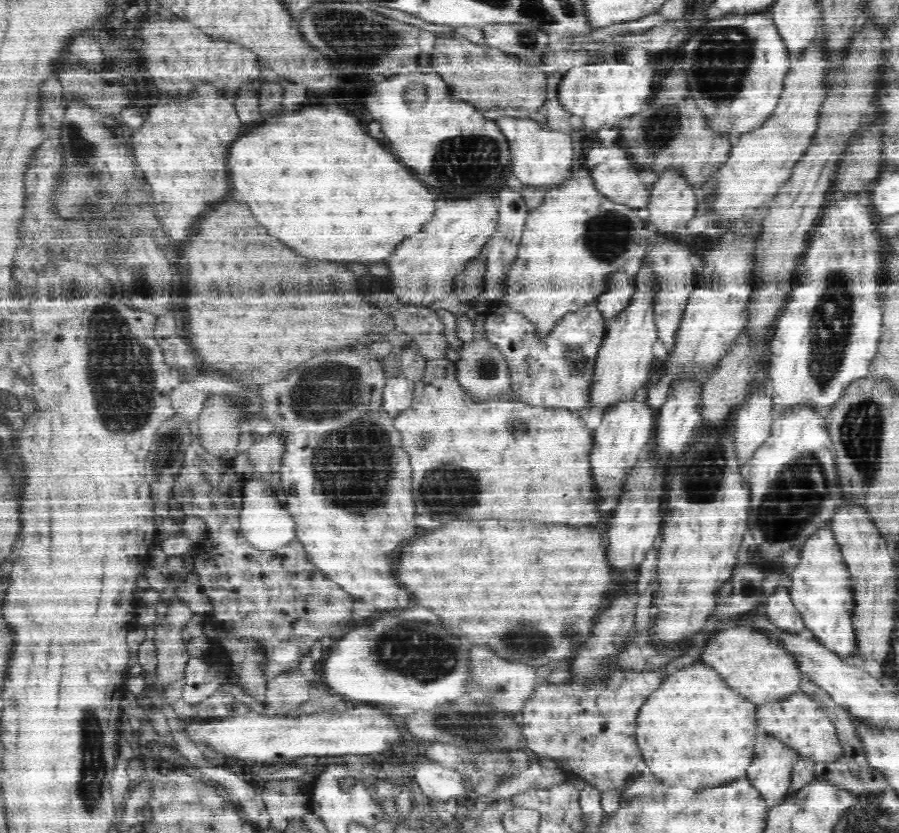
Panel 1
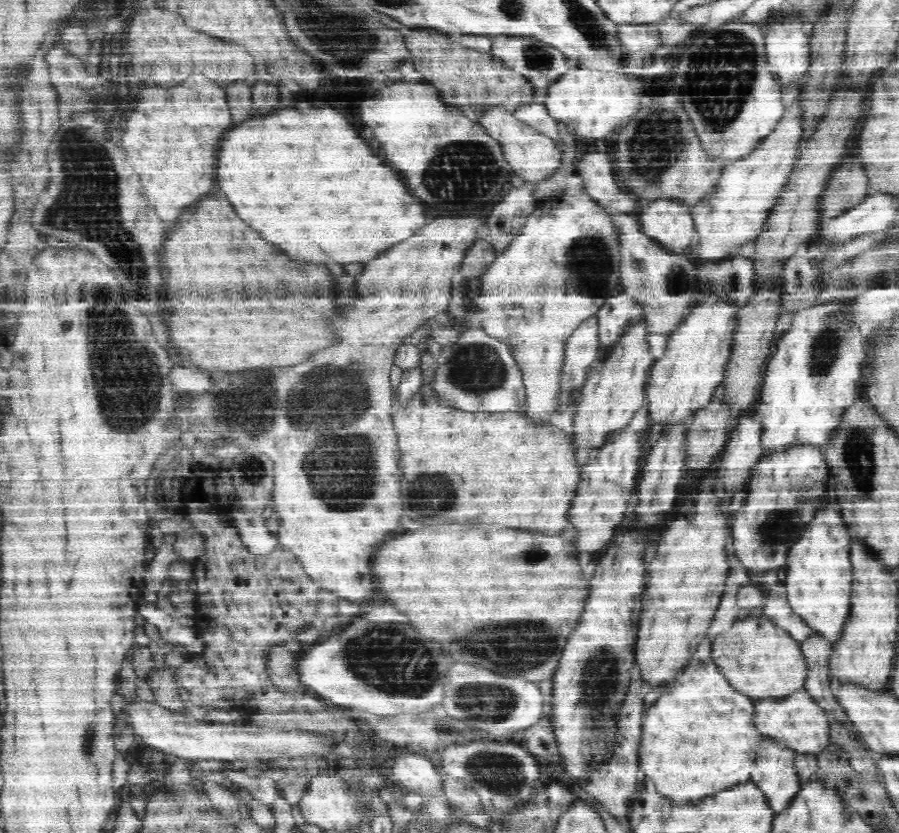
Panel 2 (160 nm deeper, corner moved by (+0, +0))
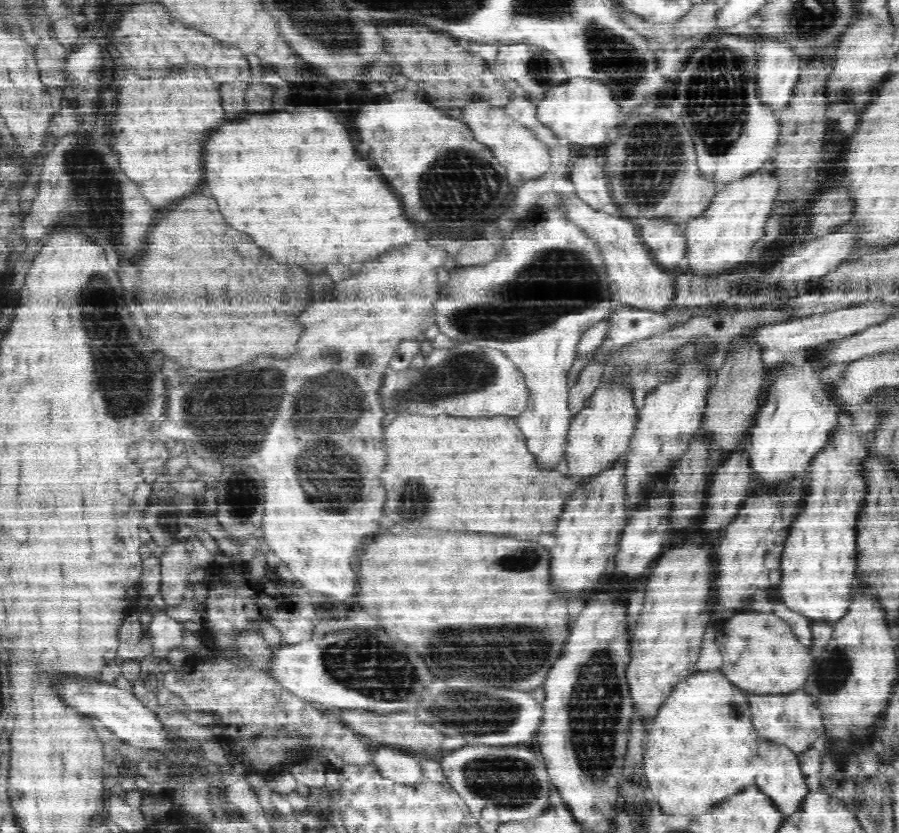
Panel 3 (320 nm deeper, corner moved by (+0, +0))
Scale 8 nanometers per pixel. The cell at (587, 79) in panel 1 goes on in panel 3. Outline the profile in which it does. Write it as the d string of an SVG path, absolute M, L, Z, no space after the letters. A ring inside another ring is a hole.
M572 78L568 82L552 86L546 92L544 98L537 104L537 117L538 120L550 126L558 136L568 138L571 144L576 142L576 144L584 144L584 146L594 146L594 144L600 144L600 142L608 140L608 130L612 126L620 124L622 108L618 104L616 96L614 96L614 90L608 84L604 84L600 80L594 80L594 78Z

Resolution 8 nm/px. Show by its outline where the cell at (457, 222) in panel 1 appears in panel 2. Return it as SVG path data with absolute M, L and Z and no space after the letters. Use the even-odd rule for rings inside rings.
M482 212L434 218L418 234L392 246L384 256L378 256L364 266L366 272L356 278L360 300L348 310L348 320L340 320L340 344L324 348L324 352L316 352L296 366L268 368L268 372L228 374L218 380L224 388L193 395L183 416L185 424L192 425L197 419L206 423L216 418L218 436L227 438L227 443L234 441L242 450L250 448L266 452L274 460L274 506L282 518L280 544L302 558L304 570L322 588L330 588L352 602L376 598L378 588L370 558L374 558L382 548L382 542L390 540L402 526L402 472L393 427L395 408L390 386L390 369L400 348L398 344L404 338L413 339L425 321L448 308L452 276L461 270L467 252L480 238L486 238L487 218Z

